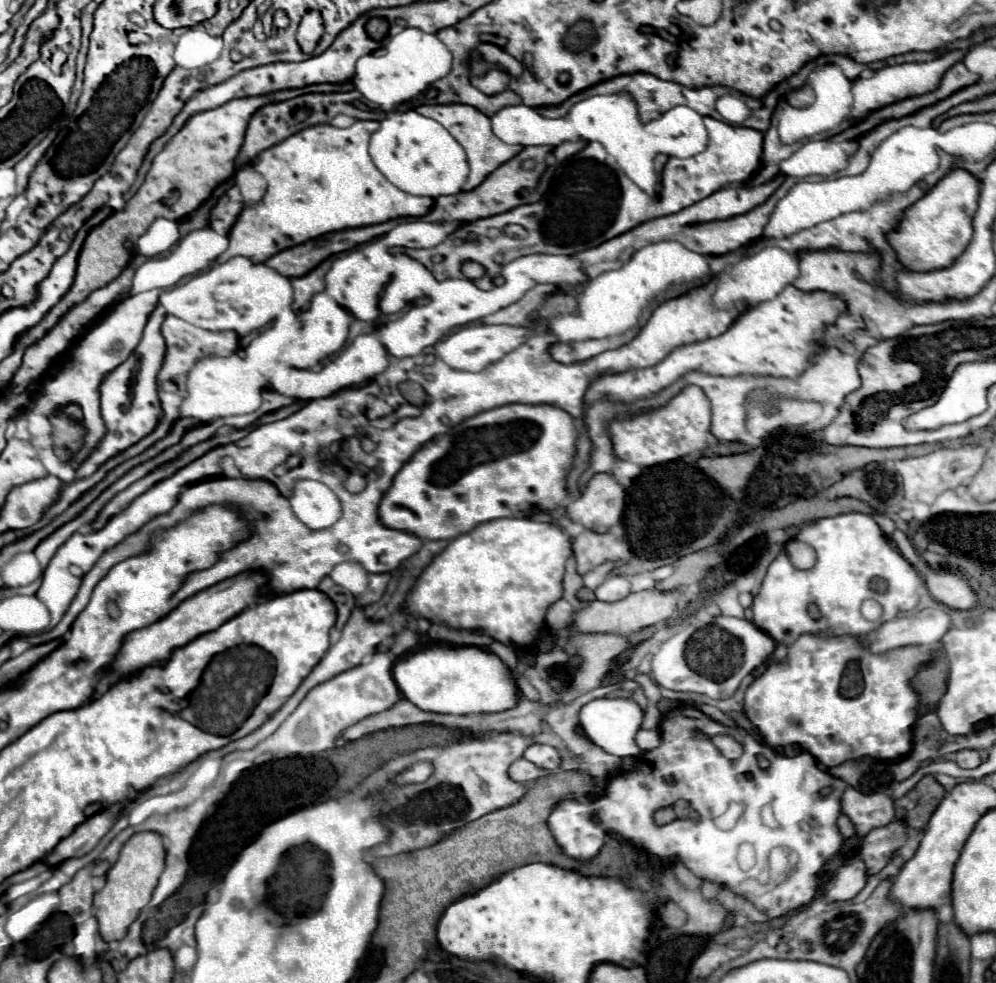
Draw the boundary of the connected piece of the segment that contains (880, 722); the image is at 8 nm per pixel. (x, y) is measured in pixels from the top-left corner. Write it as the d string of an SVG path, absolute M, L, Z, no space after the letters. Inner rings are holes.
M804 634L804 636L798 636L798 640L794 640L792 644L788 644L788 660L784 664L770 664L766 668L764 674L760 674L748 688L746 688L746 694L744 694L744 712L746 716L750 718L752 724L756 724L762 732L762 736L766 738L766 742L770 746L784 746L784 744L800 744L806 752L810 752L820 764L824 764L826 768L832 768L832 766L838 766L846 760L856 760L856 758L874 758L874 760L888 760L888 762L896 762L900 758L904 758L910 748L912 748L912 726L918 718L918 694L914 692L910 680L916 676L916 672L920 670L920 664L928 664L928 660L932 660L932 650L930 648L924 648L924 646L904 646L904 648L896 648L892 652L884 652L884 654L872 654L866 646L864 646L864 640L860 636L852 636L852 634ZM848 660L860 660L864 672L864 690L860 692L860 696L854 696L854 698L844 698L840 696L840 678L842 678L842 672L848 664Z

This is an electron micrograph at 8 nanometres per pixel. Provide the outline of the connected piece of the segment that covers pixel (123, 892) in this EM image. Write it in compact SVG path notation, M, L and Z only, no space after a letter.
M138 832L124 844L118 862L106 874L106 886L94 896L94 916L98 920L100 936L106 942L122 940L126 936L128 926L138 918L140 910L150 902L162 870L164 870L164 848L160 834Z

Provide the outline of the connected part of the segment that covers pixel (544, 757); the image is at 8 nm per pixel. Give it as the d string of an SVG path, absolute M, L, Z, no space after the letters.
M532 744L530 748L526 748L524 758L544 770L558 770L560 768L560 752L552 746L546 746L546 744Z

